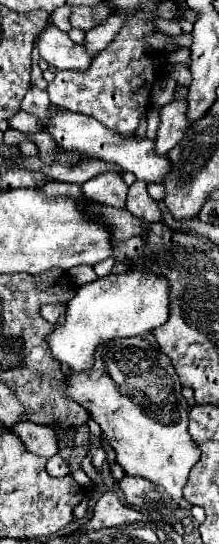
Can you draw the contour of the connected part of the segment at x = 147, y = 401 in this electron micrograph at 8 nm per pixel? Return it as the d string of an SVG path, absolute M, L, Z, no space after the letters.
M131 337L101 343L93 353L93 361L91 369L71 369L63 377L65 397L85 407L91 419L99 423L105 441L115 449L117 463L125 469L125 473L147 477L149 481L161 485L182 509L190 510L192 505L183 498L182 491L191 467L199 461L201 451L187 433L187 401L181 395L181 381L171 365L171 359L163 355L149 337Z

